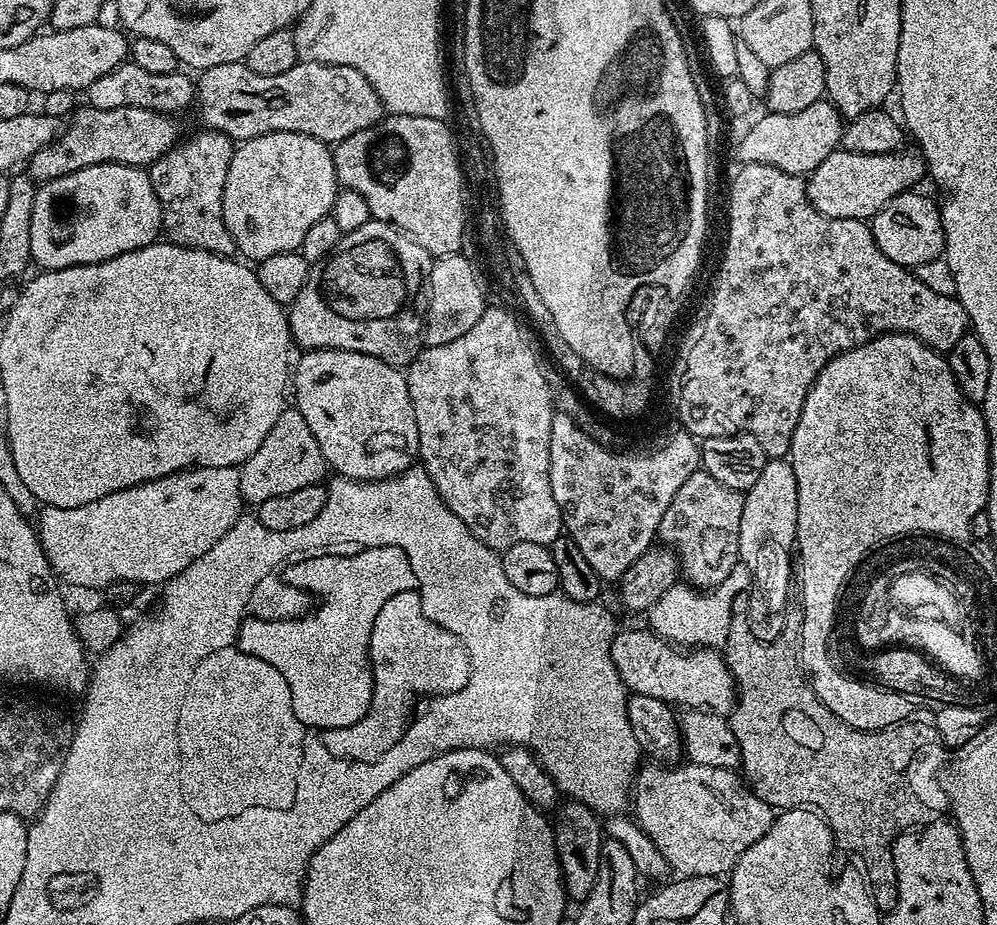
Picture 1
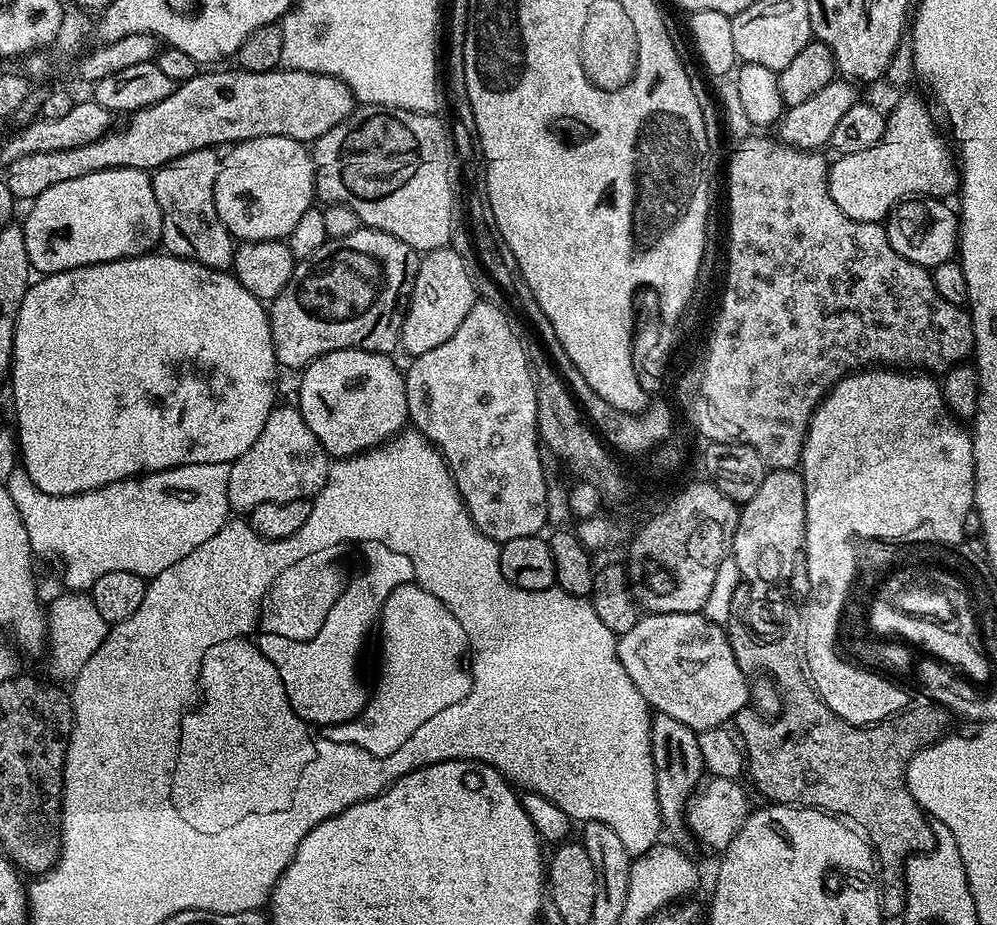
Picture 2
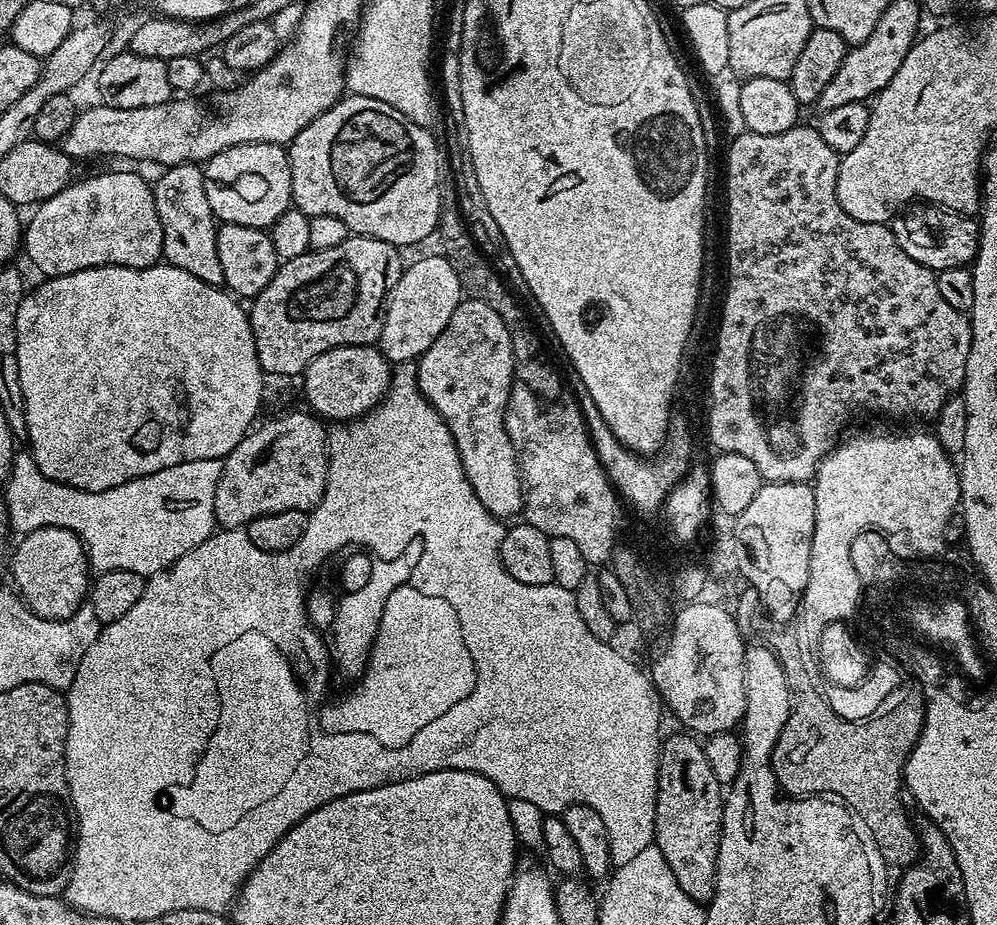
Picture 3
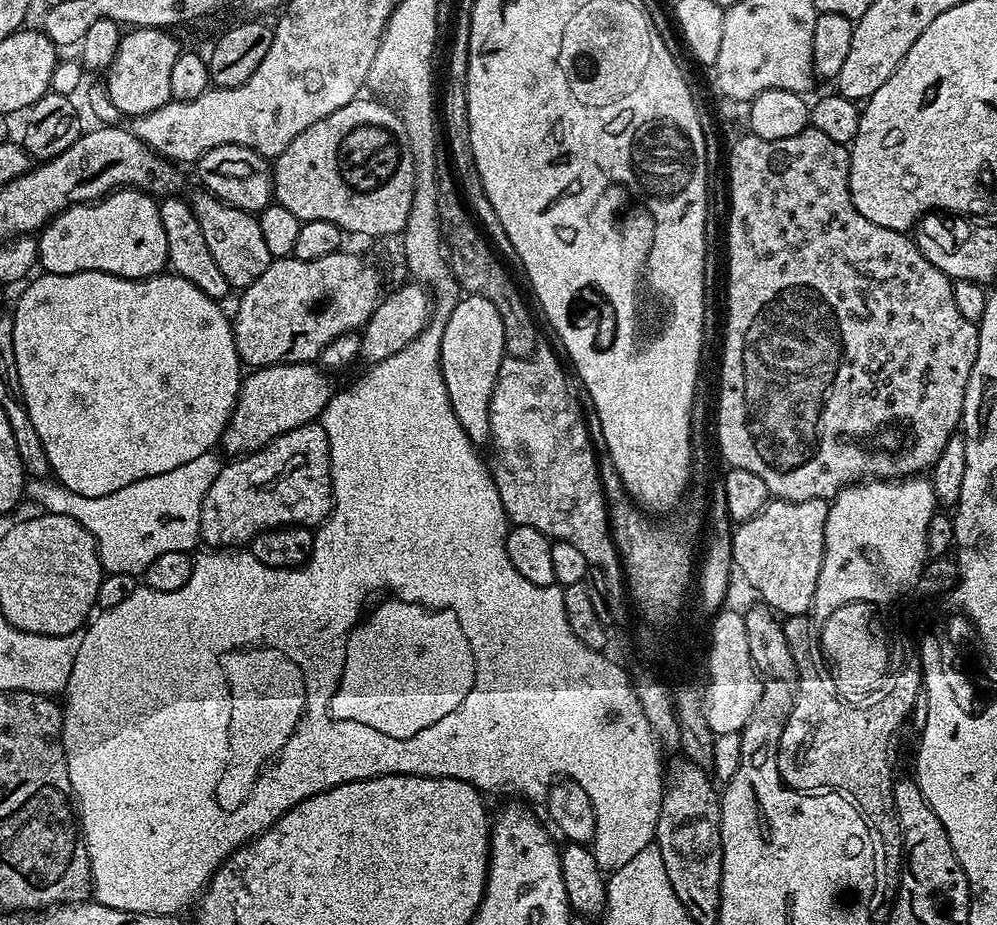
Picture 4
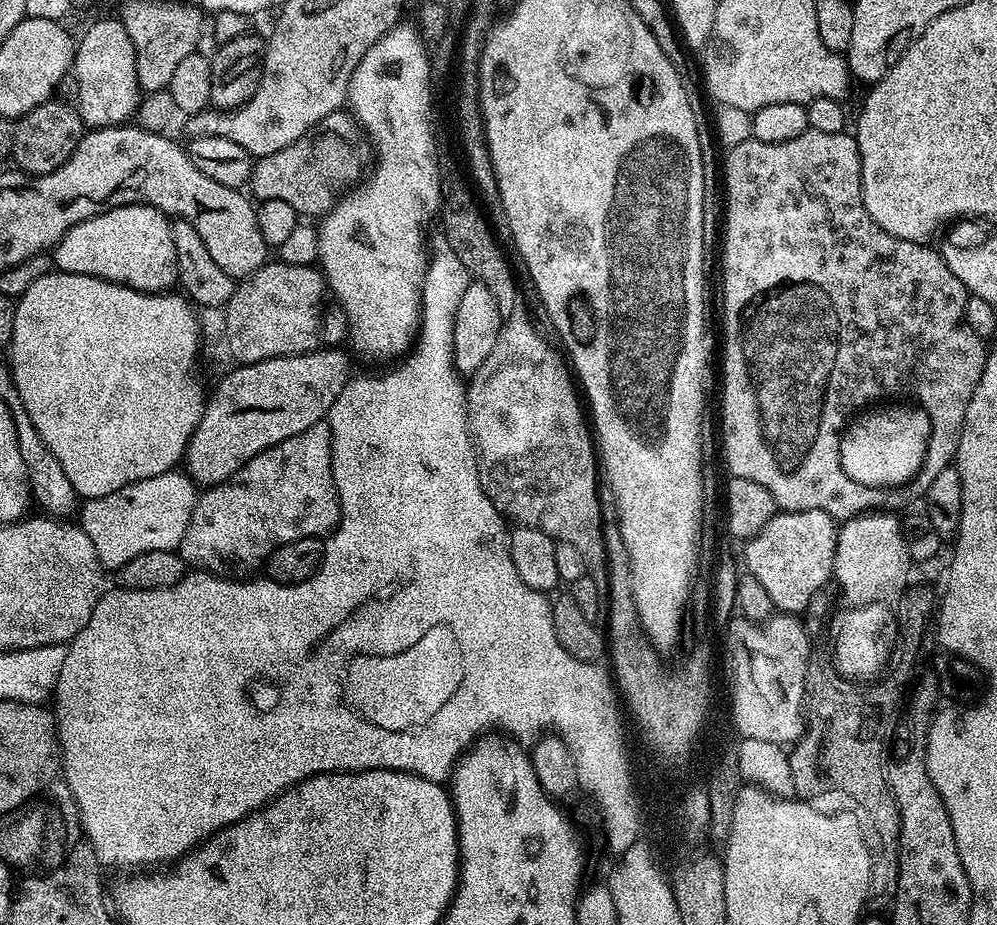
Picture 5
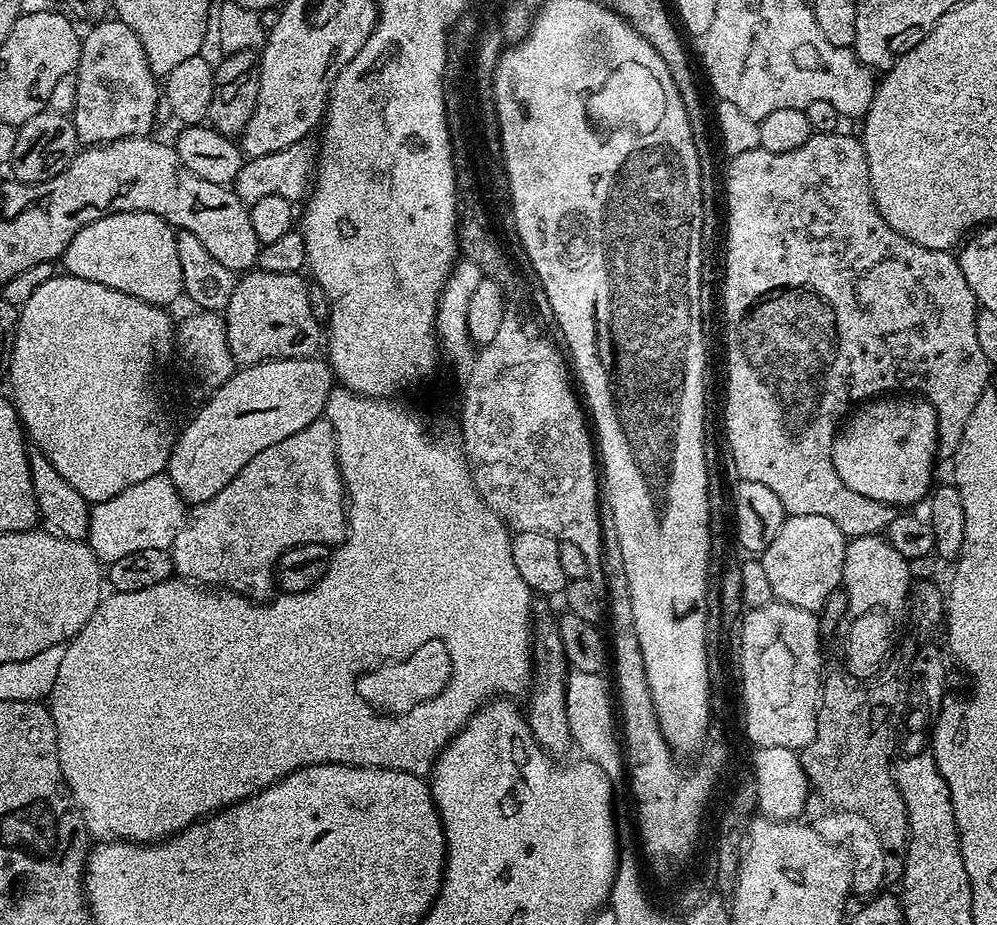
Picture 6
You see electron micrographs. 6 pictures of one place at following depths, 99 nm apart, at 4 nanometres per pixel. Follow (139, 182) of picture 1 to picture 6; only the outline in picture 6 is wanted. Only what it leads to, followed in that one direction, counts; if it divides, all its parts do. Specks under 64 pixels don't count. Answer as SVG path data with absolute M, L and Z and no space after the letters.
M109 212L102 219L90 222L85 228L78 230L70 246L66 246L62 268L69 276L86 278L86 282L98 282L110 290L122 290L147 304L169 306L176 299L181 299L184 291L182 266L178 266L176 232L171 224L152 212Z

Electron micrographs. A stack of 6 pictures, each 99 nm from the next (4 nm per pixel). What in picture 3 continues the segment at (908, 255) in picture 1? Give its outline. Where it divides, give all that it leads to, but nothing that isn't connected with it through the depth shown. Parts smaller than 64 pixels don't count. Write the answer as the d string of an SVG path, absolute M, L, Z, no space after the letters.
M913 202L892 217L890 227L894 238L898 238L898 246L902 246L910 258L933 270L959 264L971 265L980 245L979 223L971 215L951 212L939 204Z

